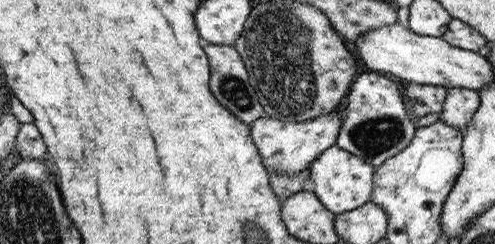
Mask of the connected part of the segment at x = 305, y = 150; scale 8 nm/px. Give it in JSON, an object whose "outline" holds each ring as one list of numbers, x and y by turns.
{"outline":[[337,110,319,114,317,118,295,122,281,121,264,115,249,126,251,138,261,154,267,171,277,170,295,176,305,171,305,168,309,168,319,154,324,153,329,147,336,146,342,119,341,113]]}

